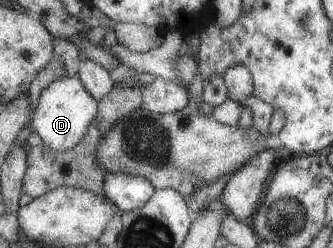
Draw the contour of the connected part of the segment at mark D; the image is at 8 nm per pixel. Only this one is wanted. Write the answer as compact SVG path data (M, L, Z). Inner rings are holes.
M61 77L45 89L35 115L33 129L49 149L65 153L75 149L85 139L85 135L89 135L93 121L97 121L99 117L100 101L91 94L81 77Z

